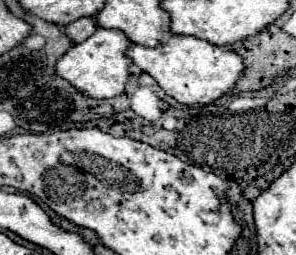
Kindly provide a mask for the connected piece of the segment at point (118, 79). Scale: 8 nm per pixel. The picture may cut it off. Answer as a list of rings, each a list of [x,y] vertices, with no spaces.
[[[98,27],[94,35],[90,35],[86,41],[72,45],[58,61],[56,61],[56,73],[58,77],[66,79],[74,89],[80,93],[86,93],[86,97],[94,99],[112,99],[124,93],[132,61],[126,57],[126,49],[132,43],[128,37],[118,29],[102,29]]]

